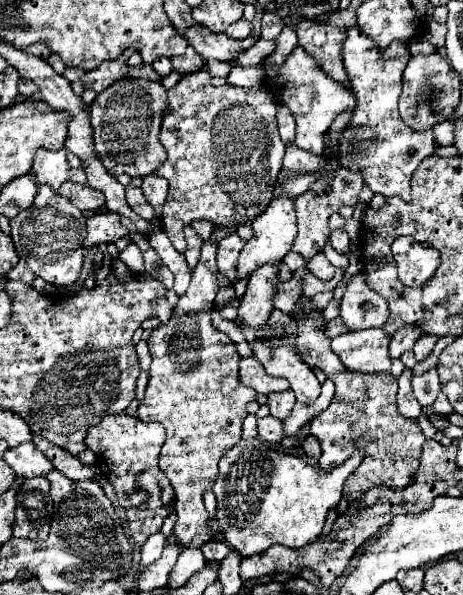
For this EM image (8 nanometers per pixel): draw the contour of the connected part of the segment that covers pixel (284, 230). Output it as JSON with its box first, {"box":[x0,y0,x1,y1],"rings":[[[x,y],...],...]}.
{"box":[237,194,297,280],"rings":[[[279,194],[277,198],[273,198],[273,204],[269,204],[269,208],[257,216],[253,220],[253,238],[245,244],[239,262],[237,262],[237,280],[249,278],[257,268],[265,266],[265,264],[279,264],[283,262],[285,254],[291,250],[297,228],[295,228],[295,202],[291,196],[287,194]]]}

